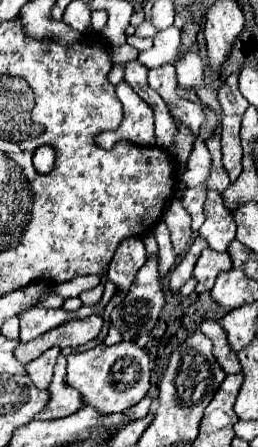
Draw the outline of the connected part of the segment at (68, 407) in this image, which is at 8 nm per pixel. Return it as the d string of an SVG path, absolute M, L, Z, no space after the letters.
M63 355L57 357L55 375L53 375L49 393L51 393L51 399L49 399L47 407L37 415L37 419L67 417L85 405L85 403L81 403L81 395L77 393L77 389L69 387L69 383L65 381L65 357Z

